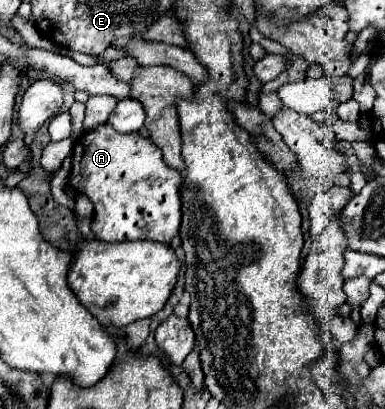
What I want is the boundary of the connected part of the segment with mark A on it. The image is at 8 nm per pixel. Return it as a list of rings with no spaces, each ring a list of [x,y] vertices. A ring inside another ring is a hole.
[[[105,123],[93,131],[81,133],[73,145],[69,185],[93,201],[95,213],[91,231],[99,241],[121,243],[149,239],[165,245],[171,243],[181,225],[179,183],[181,173],[167,167],[159,147],[139,133],[121,135]]]

